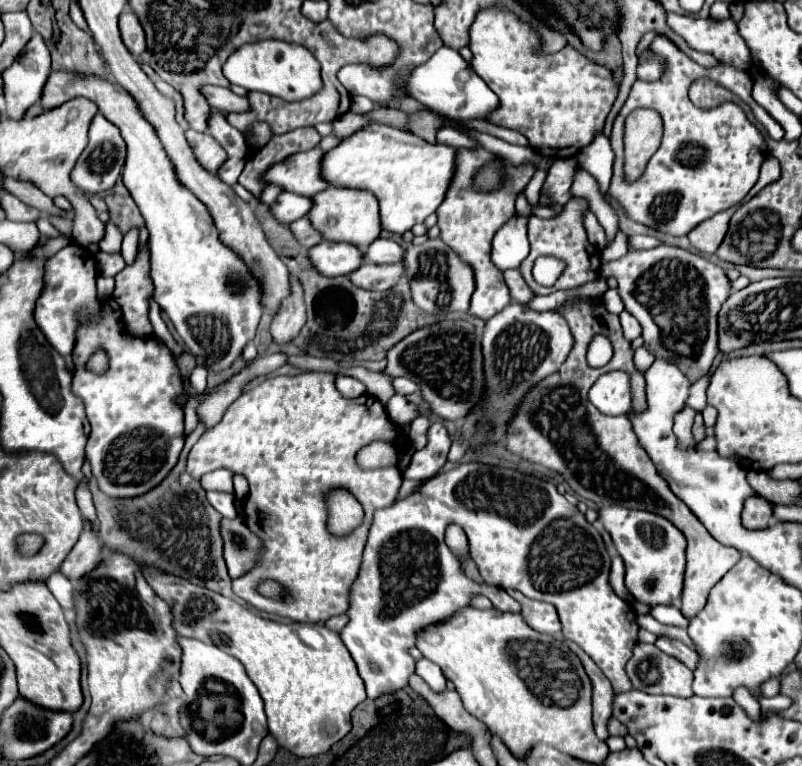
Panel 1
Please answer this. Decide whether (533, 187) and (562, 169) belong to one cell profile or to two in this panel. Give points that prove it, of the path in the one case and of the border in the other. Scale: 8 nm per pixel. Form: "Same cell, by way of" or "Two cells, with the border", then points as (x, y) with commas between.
Two cells, with the border (541, 195), (541, 188), (543, 188), (543, 184), (545, 184), (547, 172)

